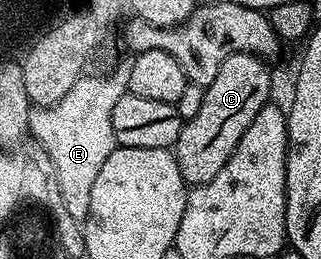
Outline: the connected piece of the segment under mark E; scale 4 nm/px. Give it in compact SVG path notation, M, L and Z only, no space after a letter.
M124 61L111 75L83 74L60 101L49 107L31 106L29 134L35 135L39 145L46 150L64 205L68 213L72 213L72 217L79 221L85 220L90 212L92 185L104 161L108 161L114 152L116 144L112 133L112 109L116 109L116 101L127 94L129 85L130 63Z

